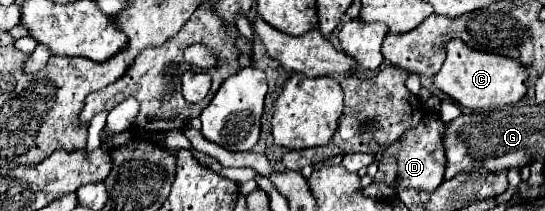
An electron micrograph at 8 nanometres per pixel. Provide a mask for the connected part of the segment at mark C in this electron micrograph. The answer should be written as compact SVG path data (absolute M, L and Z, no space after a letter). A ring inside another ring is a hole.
M451 39L447 43L447 59L441 71L433 77L437 89L447 93L457 105L471 111L497 109L503 105L517 103L527 93L527 81L529 81L529 73L519 61L493 53L475 51L467 47L461 39Z

